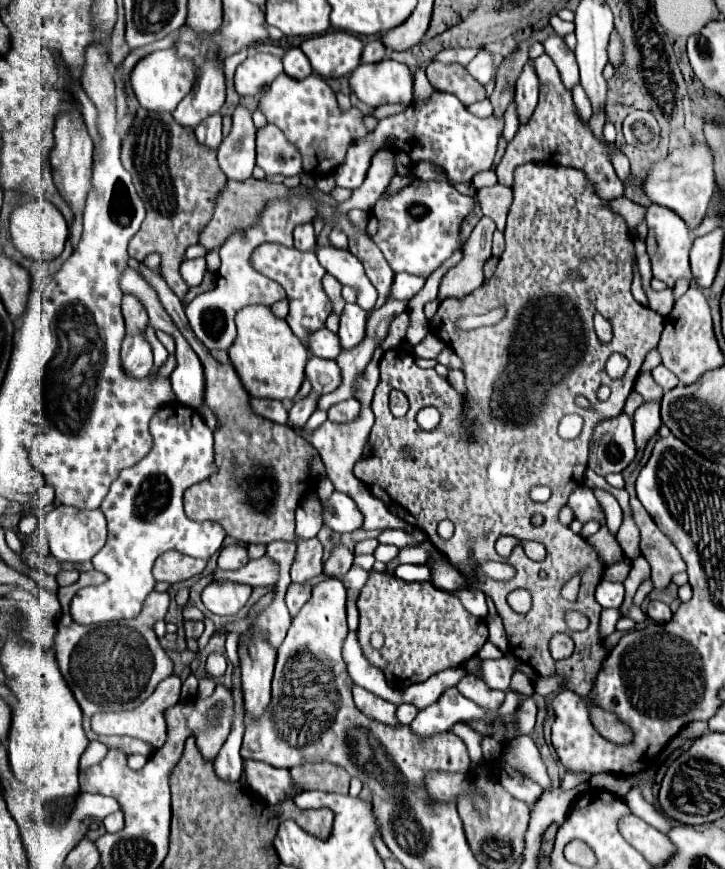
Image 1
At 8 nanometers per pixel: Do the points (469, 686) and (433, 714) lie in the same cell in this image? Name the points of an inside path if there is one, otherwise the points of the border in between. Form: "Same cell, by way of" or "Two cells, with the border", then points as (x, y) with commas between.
Two cells, with the border (457, 686), (458, 691), (460, 691), (460, 693), (464, 697), (471, 699), (473, 702), (476, 702), (481, 708), (484, 708), (489, 712)

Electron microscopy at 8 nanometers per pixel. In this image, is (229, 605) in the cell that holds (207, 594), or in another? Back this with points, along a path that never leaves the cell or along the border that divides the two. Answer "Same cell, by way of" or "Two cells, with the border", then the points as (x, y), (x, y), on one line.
Same cell, by way of (218, 599)

